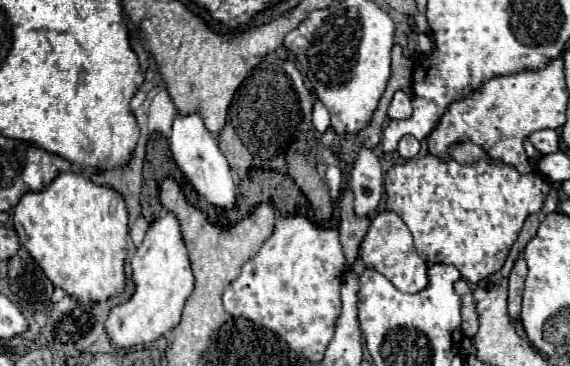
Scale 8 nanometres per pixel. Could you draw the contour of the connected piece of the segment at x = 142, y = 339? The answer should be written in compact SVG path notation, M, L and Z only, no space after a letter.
M164 214L148 228L142 246L130 260L130 266L134 294L128 302L114 306L104 324L114 348L136 348L152 344L180 322L184 302L194 290L194 276L190 270L186 246L180 236L180 224L174 214Z

